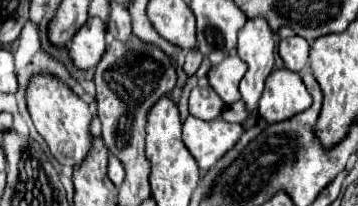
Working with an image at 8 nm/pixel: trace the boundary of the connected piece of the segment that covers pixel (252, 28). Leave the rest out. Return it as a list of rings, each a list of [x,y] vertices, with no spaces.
[[[255,16],[255,18],[249,18],[247,20],[247,24],[241,28],[241,32],[239,32],[239,44],[237,44],[237,54],[239,54],[239,58],[243,60],[243,62],[247,62],[247,74],[243,76],[243,80],[241,80],[241,86],[239,86],[239,90],[241,90],[241,96],[243,96],[243,100],[247,102],[247,110],[249,110],[249,118],[243,122],[243,128],[245,128],[245,134],[241,136],[241,140],[239,140],[239,144],[229,152],[229,154],[225,154],[225,158],[221,158],[221,162],[217,162],[215,164],[215,168],[207,174],[207,178],[205,178],[205,182],[207,182],[207,190],[209,190],[209,186],[213,186],[213,180],[215,180],[215,176],[249,144],[249,140],[253,140],[259,132],[261,132],[261,128],[265,126],[265,122],[261,120],[261,116],[257,114],[257,100],[261,98],[261,92],[263,92],[263,82],[265,82],[265,78],[269,76],[269,72],[271,72],[271,68],[273,68],[273,64],[275,64],[275,36],[273,36],[273,32],[271,32],[271,28],[269,28],[269,24],[267,24],[267,20],[265,18],[261,18],[261,16]]]

